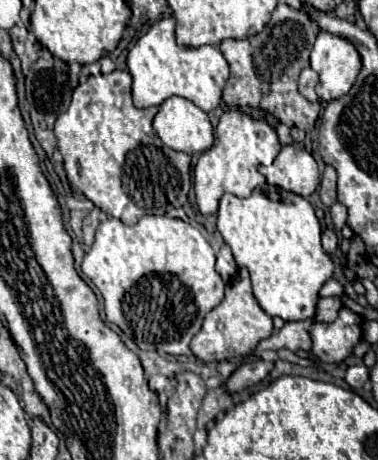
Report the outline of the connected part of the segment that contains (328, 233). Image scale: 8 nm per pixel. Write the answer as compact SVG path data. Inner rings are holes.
M326 229L322 233L322 247L328 255L334 255L336 247L338 247L338 237L336 237L336 231L334 229Z

